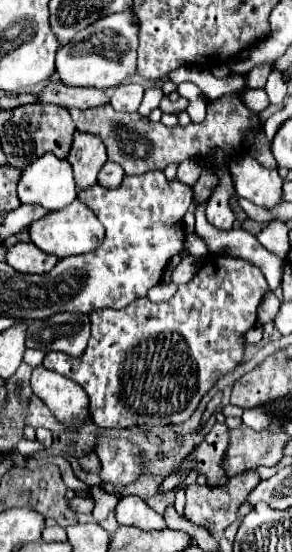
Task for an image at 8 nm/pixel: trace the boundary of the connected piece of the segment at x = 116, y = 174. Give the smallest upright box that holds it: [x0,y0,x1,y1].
[98,161,124,189]

